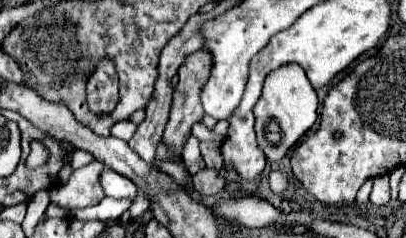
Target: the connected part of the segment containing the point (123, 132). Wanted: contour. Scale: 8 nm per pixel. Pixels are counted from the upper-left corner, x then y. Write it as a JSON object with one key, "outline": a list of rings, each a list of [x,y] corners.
{"outline":[[[129,120],[119,121],[111,128],[111,136],[129,141],[134,135],[137,126]]]}

